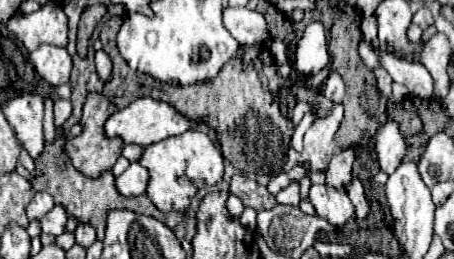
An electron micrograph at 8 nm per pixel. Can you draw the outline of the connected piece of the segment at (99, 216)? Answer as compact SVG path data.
M57 138L53 144L47 144L45 146L45 154L41 154L41 162L35 162L35 164L37 164L37 170L43 176L35 178L33 186L37 190L47 190L55 198L57 204L63 204L67 208L69 216L81 218L81 222L91 224L97 230L97 240L103 240L105 220L107 220L107 214L111 210L131 210L131 212L139 212L139 214L145 214L145 216L153 216L157 220L165 222L169 228L175 228L179 224L179 220L181 220L181 212L165 214L165 212L157 210L153 206L153 202L145 194L137 196L137 198L125 198L125 196L121 196L119 190L115 188L115 176L111 172L101 174L101 178L85 178L69 162L69 156L63 150L63 138Z

